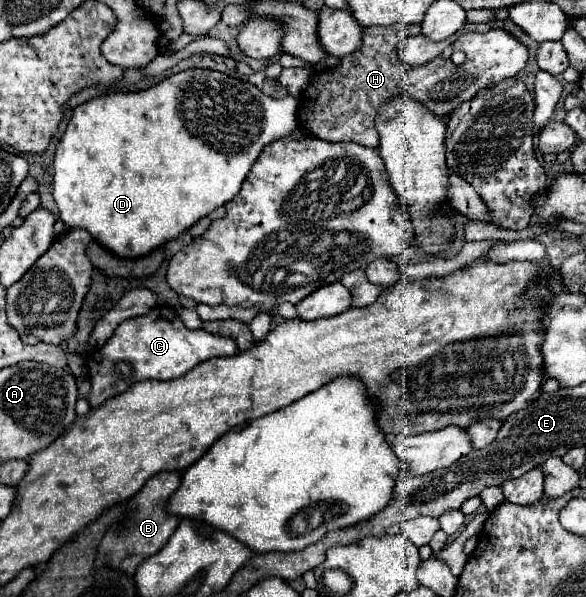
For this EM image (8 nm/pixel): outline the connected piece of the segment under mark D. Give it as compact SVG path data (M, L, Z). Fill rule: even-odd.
M199 68L177 72L177 74L161 80L159 84L155 84L155 86L151 86L147 90L103 94L103 96L97 96L97 98L85 102L85 104L79 104L77 108L73 108L73 116L71 116L71 120L69 120L69 124L65 128L65 134L61 136L61 140L57 144L57 150L55 150L53 198L55 198L57 208L59 208L59 220L65 226L87 228L97 242L107 246L117 256L123 256L123 258L143 256L143 254L155 250L157 246L181 236L199 218L207 216L211 210L223 206L235 194L239 194L241 182L245 180L245 176L251 170L253 162L257 160L259 152L267 144L271 144L273 140L283 138L283 136L291 134L297 128L297 124L299 124L297 122L297 106L299 106L299 102L293 96L275 100L271 96L265 96L257 86L253 86L249 82L243 82L239 78L231 78L231 76L215 72L215 70L199 70Z

